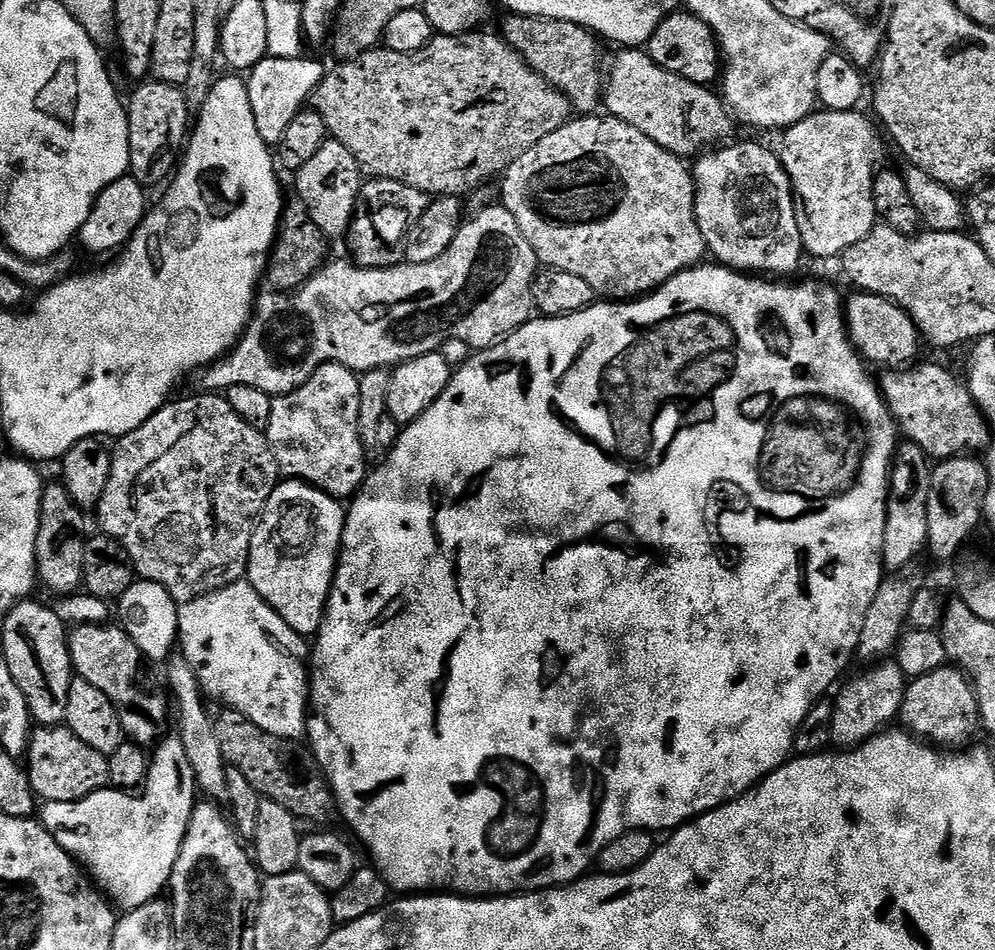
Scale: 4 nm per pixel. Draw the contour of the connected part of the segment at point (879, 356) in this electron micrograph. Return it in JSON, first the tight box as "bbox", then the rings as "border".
{"bbox":[844,290,922,370],"border":[[[856,290],[853,293],[852,297],[847,297],[844,305],[844,319],[846,321],[848,336],[852,339],[852,345],[855,346],[861,357],[869,365],[877,364],[880,370],[899,370],[911,365],[917,359],[915,356],[920,352],[922,337],[920,331],[916,328],[916,323],[910,318],[910,314],[906,314],[906,310],[899,308],[893,300],[887,300],[873,292]]]}

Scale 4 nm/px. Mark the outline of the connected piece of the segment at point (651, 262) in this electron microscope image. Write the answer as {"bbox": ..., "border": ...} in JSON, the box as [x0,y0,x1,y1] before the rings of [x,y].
{"bbox":[502,114,708,302],"border":[[[584,114],[569,119],[514,161],[502,174],[502,207],[514,214],[522,238],[534,246],[537,261],[545,269],[566,270],[566,274],[583,278],[605,301],[631,302],[655,292],[687,268],[697,267],[708,247],[696,221],[692,168],[684,165],[687,163],[681,157],[646,138],[642,130],[634,130],[634,126],[614,116],[601,116]]]}

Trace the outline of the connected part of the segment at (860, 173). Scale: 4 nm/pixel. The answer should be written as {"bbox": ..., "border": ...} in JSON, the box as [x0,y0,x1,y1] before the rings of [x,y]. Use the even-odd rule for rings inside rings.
{"bbox":[778,110,884,257],"border":[[[816,110],[783,133],[778,155],[792,183],[798,230],[802,230],[804,251],[809,257],[843,257],[847,248],[862,242],[877,227],[872,183],[884,148],[876,137],[877,125],[869,120],[860,110]]]}

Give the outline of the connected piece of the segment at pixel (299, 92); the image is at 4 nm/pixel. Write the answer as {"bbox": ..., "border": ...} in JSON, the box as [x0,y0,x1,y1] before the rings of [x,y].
{"bbox":[246,56,325,146],"border":[[[268,56],[247,73],[246,83],[250,110],[254,110],[254,126],[258,126],[258,134],[262,134],[266,143],[270,146],[279,145],[282,134],[286,134],[286,129],[290,126],[290,121],[299,112],[305,111],[314,90],[322,82],[325,71],[325,65],[320,65],[316,60]]]}

